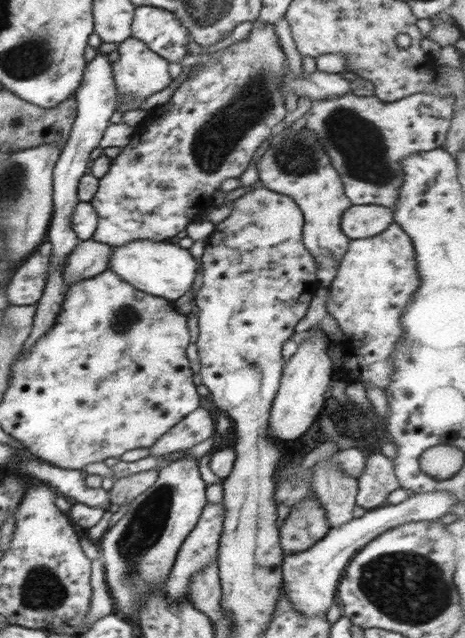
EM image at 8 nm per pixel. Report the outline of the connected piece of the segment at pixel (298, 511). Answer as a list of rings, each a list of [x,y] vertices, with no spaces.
[[[316,497],[305,499],[291,509],[285,525],[279,529],[283,557],[310,549],[330,531],[325,511]]]

